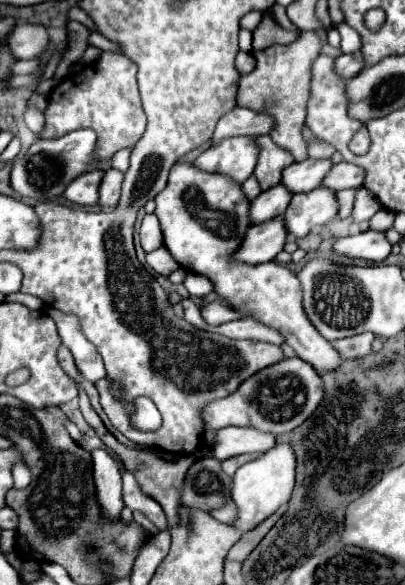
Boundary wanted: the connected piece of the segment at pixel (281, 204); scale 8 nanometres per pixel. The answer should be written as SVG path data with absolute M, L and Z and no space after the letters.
M276 185L268 191L262 191L256 199L250 201L250 221L252 221L252 225L280 217L286 211L290 199L292 199L292 193L288 193L284 189L284 185Z

